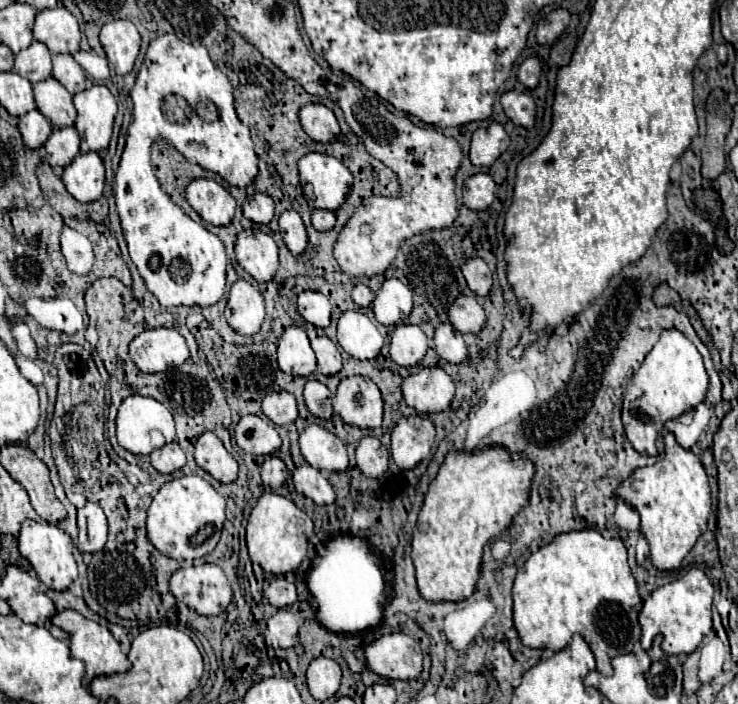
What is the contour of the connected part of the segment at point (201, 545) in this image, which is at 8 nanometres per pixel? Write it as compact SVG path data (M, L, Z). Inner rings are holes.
M181 476L167 482L153 498L147 510L147 536L151 544L165 556L193 562L219 542L225 520L225 498L201 476Z

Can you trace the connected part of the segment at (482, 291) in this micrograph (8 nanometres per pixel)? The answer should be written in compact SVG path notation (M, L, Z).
M471 258L463 264L463 276L469 284L469 288L477 294L477 296L487 296L491 292L493 286L493 278L491 278L491 270L489 266L481 260L481 258Z

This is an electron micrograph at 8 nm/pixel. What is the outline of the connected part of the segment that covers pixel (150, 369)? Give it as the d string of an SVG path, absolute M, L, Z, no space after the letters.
M173 328L141 332L129 344L129 354L135 366L147 374L177 368L189 358L185 338Z

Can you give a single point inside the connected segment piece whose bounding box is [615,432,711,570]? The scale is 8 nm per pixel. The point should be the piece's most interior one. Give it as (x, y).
(672, 497)

